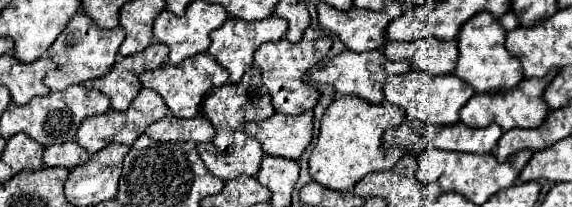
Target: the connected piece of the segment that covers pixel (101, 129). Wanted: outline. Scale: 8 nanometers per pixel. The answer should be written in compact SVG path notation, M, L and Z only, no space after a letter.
M143 88L139 92L139 96L133 100L133 104L129 106L129 110L125 112L117 112L117 110L109 110L105 114L99 114L99 116L91 116L87 120L83 120L81 128L77 130L77 144L83 146L87 152L95 154L99 150L103 150L107 144L111 142L117 142L117 144L127 144L131 146L145 130L147 126L151 126L153 122L165 118L169 112L165 100L155 92L155 90L149 90L149 88Z

